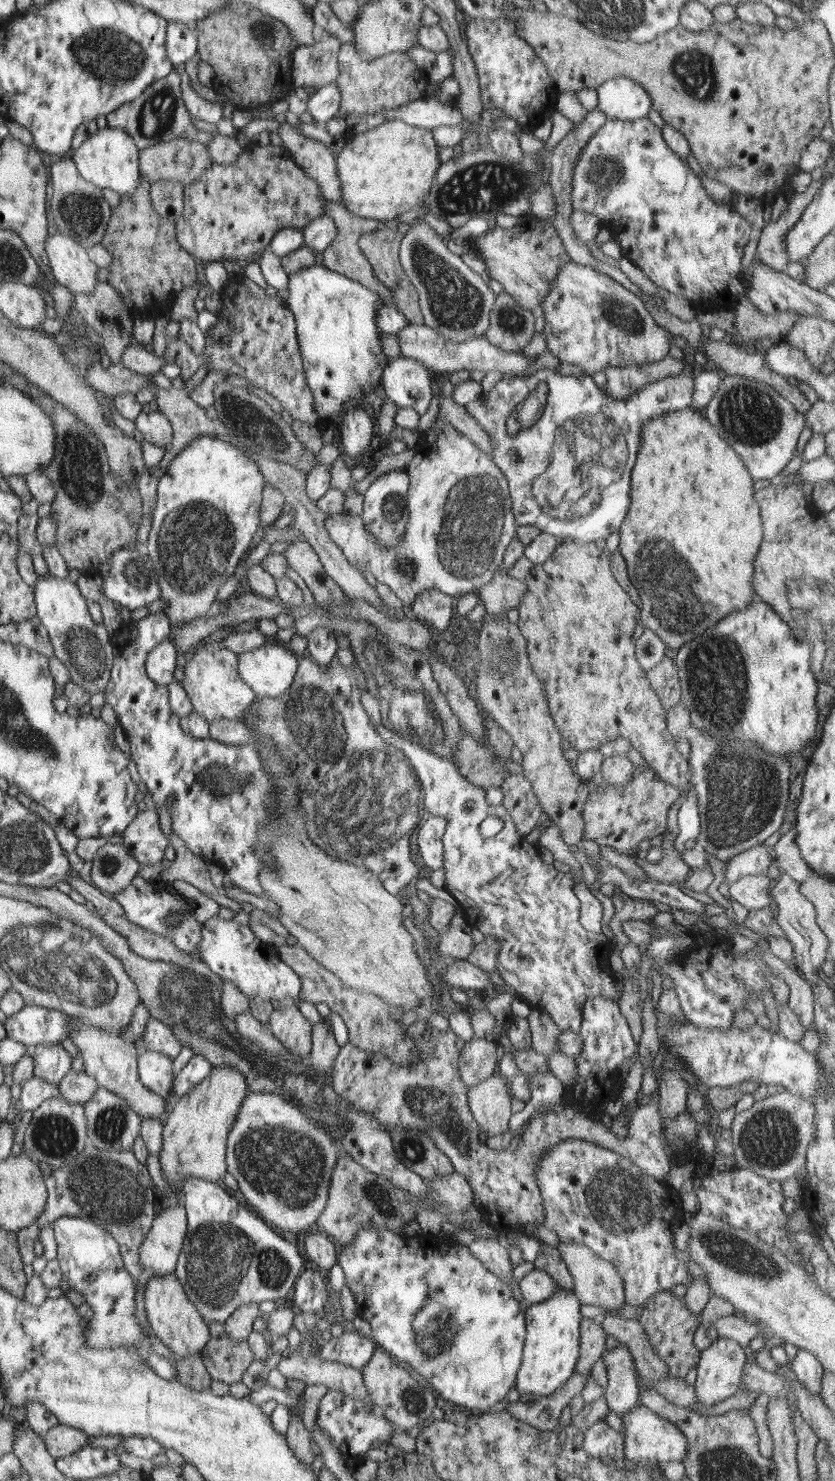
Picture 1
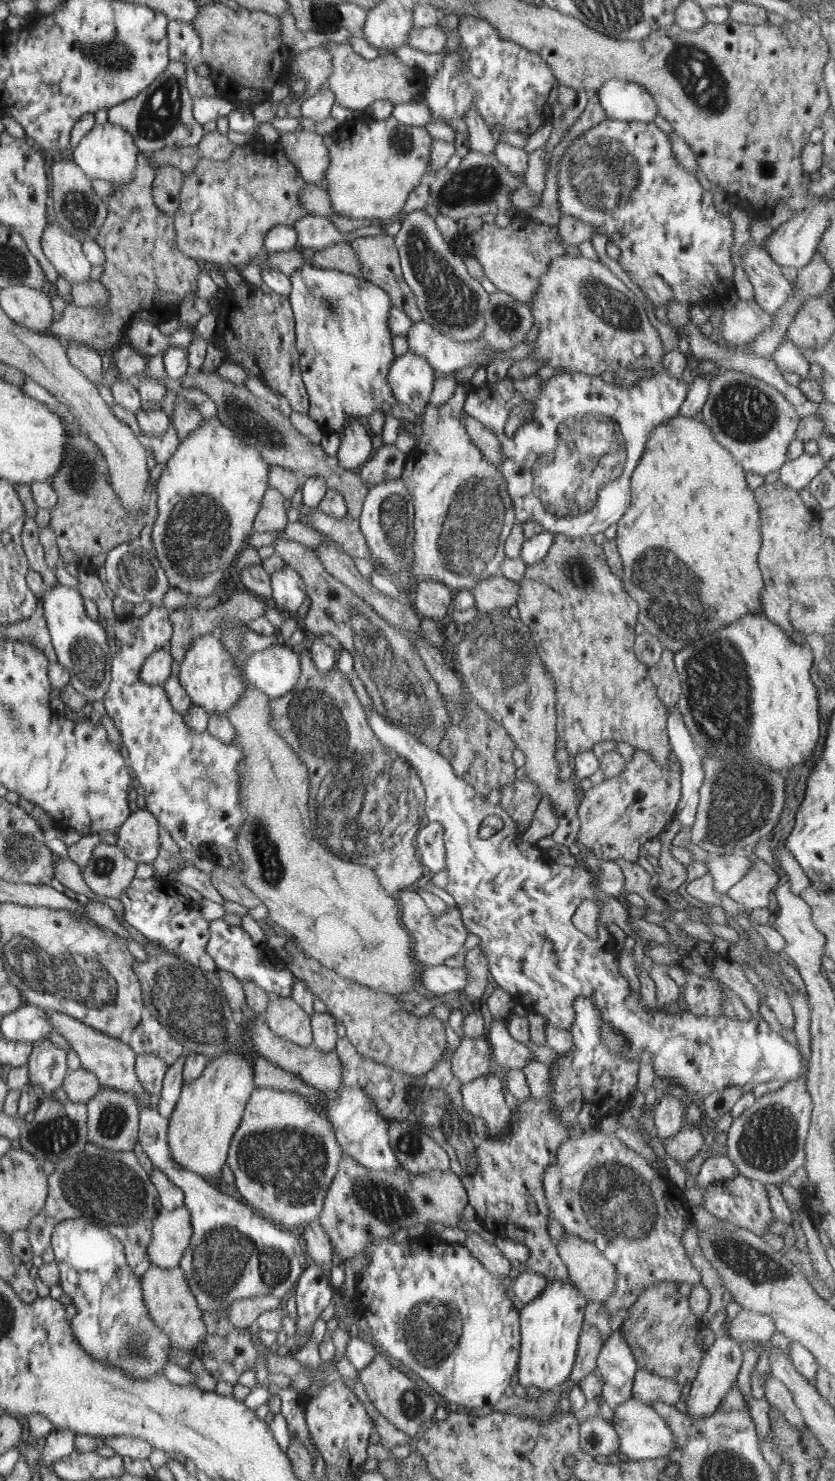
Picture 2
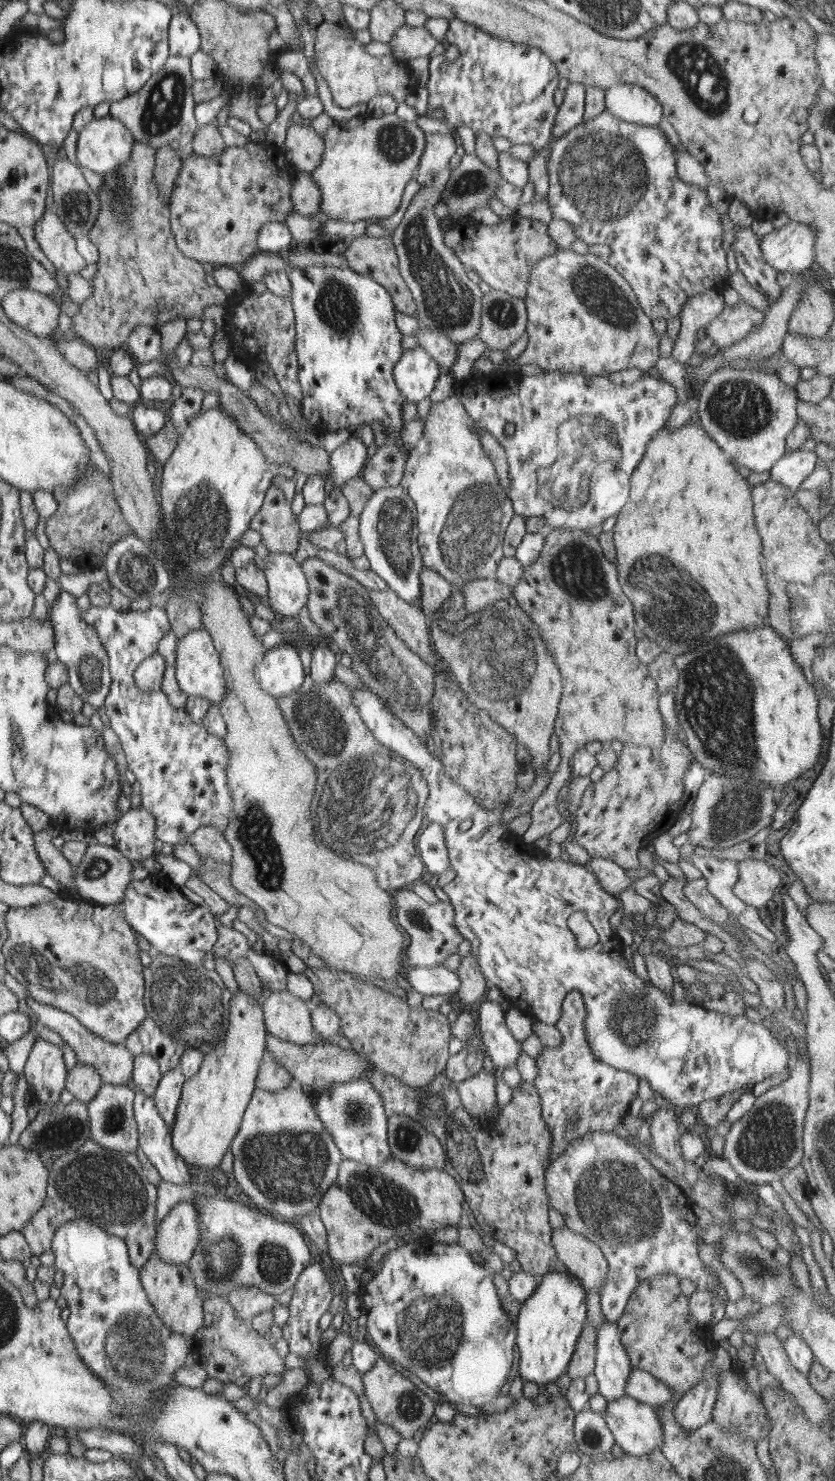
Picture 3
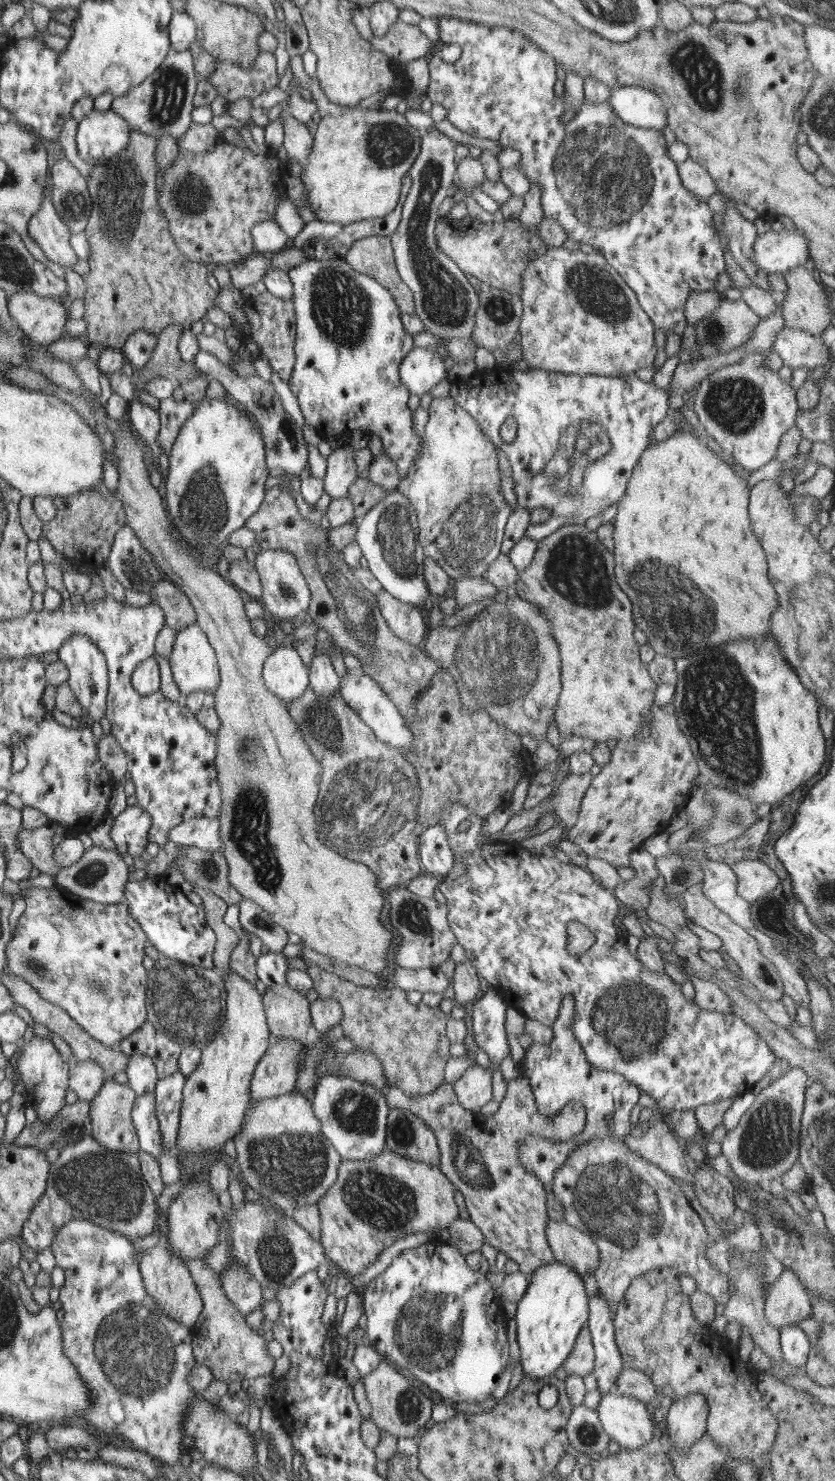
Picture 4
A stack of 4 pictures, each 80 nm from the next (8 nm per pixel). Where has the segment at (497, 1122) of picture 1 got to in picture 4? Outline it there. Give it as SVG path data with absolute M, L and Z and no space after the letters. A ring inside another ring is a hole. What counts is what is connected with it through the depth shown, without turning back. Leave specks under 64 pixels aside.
M473 1064L453 1084L460 1105L468 1111L479 1113L482 1107L493 1100L492 1070Z

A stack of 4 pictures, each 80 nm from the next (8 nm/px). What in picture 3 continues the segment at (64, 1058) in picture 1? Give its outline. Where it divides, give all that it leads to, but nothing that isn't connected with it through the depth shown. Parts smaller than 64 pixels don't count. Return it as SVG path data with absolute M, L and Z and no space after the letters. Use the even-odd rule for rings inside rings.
M38 1037L28 1055L24 1076L41 1106L56 1108L61 1102L68 1071L61 1047Z

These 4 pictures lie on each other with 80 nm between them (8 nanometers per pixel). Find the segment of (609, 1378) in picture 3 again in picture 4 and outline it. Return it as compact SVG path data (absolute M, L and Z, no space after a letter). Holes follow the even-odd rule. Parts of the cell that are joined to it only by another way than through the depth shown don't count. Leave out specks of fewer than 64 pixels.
M598 1292L589 1300L589 1328L591 1330L595 1365L593 1368L599 1391L615 1391L623 1360L615 1339L613 1323L615 1313L610 1310L607 1300Z

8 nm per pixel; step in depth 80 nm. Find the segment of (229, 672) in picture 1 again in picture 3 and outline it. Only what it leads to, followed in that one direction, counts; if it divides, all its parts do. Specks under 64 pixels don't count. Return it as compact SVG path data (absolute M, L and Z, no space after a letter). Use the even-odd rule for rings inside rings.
M204 629L188 633L185 638L178 640L176 656L173 662L175 677L182 692L189 697L205 698L214 708L217 708L225 700L227 680L220 652L210 633Z

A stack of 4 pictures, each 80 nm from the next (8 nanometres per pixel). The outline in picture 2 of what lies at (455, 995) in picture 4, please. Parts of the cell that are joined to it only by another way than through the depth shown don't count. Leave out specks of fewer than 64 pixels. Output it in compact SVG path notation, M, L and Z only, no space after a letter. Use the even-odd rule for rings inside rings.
M480 946L474 947L465 953L466 960L464 968L468 973L468 981L463 991L470 1002L478 1003L483 1001L483 995L487 985L490 982L490 972L488 972L488 963L486 956L482 956Z

